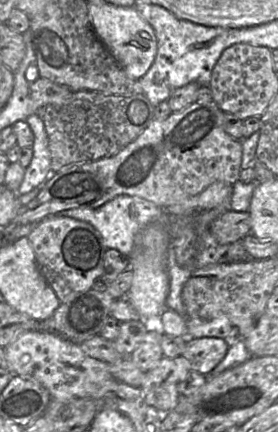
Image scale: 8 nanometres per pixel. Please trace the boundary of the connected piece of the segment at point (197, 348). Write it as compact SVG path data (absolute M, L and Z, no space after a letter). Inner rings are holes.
M186 338L181 356L187 360L191 370L207 376L222 361L228 349L224 338Z

